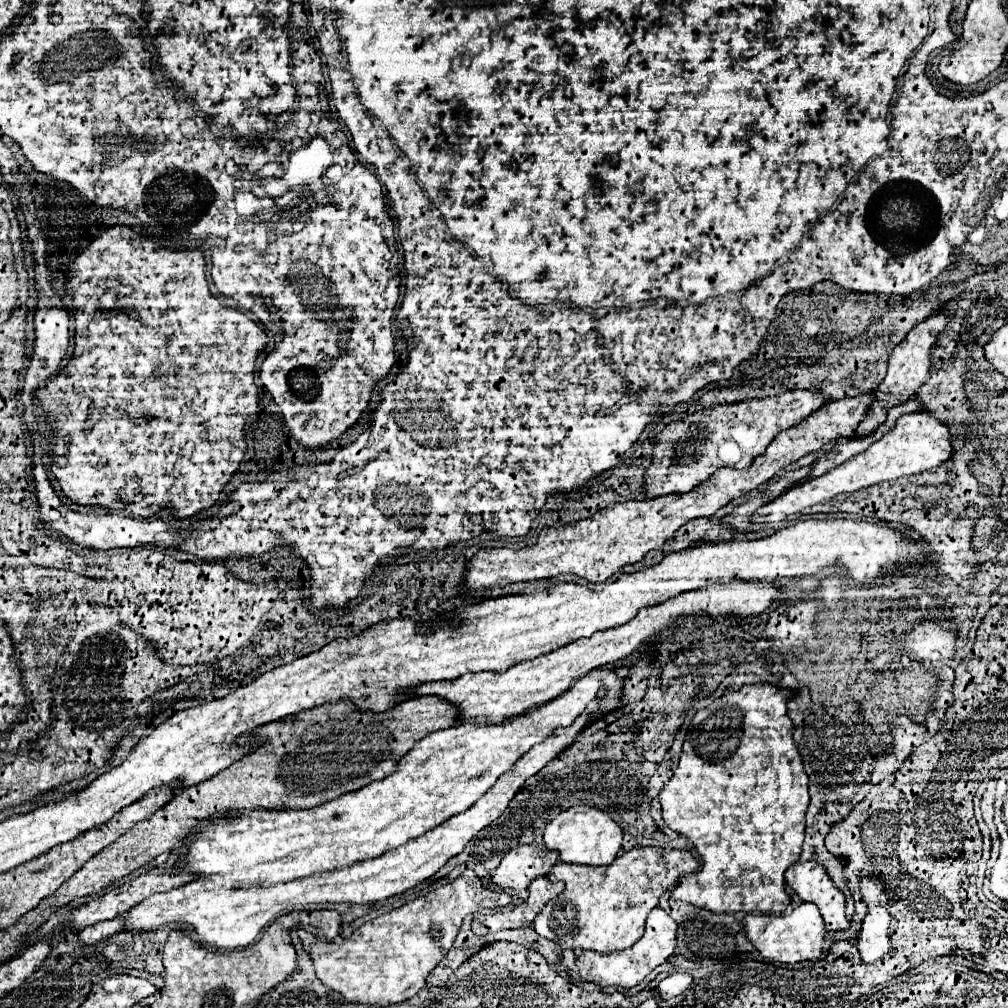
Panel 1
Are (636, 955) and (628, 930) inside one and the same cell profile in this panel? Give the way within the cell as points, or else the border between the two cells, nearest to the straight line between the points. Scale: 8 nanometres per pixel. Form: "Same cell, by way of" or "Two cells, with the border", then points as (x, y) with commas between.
Two cells, with the border (576, 952), (579, 950), (592, 950), (598, 953), (610, 954), (628, 950), (643, 937), (647, 916), (653, 908), (658, 907)

